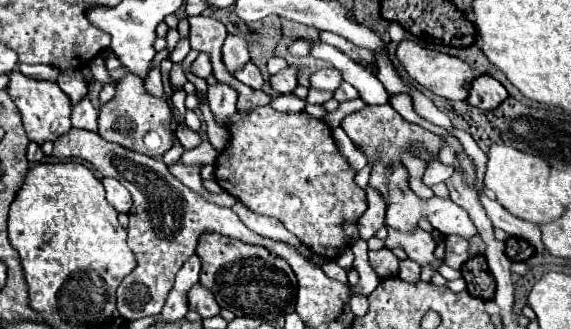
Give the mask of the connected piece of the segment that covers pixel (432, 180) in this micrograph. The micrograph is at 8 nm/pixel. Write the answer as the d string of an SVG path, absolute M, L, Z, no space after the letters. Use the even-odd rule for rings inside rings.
M390 104L384 106L366 106L360 112L352 112L342 120L342 130L348 134L348 138L366 154L368 158L368 166L370 166L370 186L376 188L384 202L388 202L388 186L390 186L390 174L392 174L392 164L400 164L402 162L402 152L408 152L414 156L414 144L418 144L420 150L426 150L430 154L430 160L426 160L426 172L422 176L422 182L426 186L434 186L434 184L442 184L446 182L452 174L454 174L454 166L446 166L438 160L440 148L442 148L442 138L418 124L412 124L408 120L404 120ZM376 154L380 154L380 158L376 160Z

